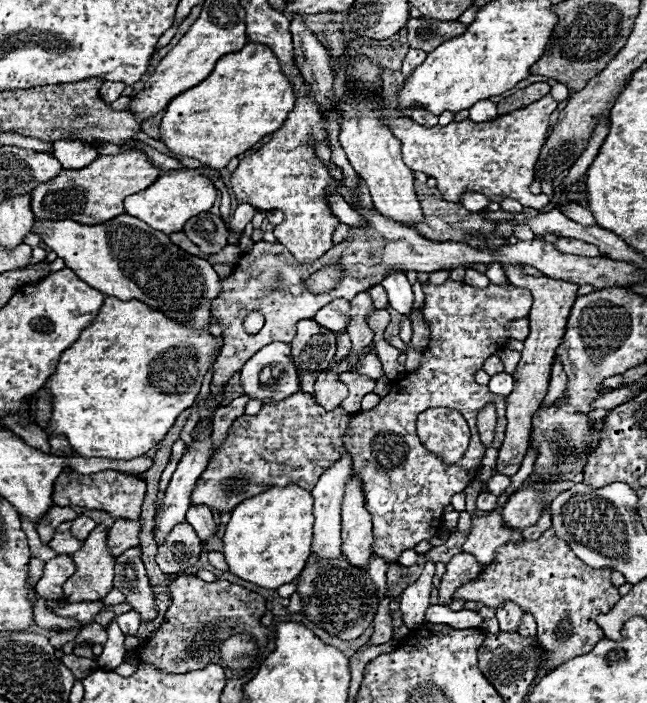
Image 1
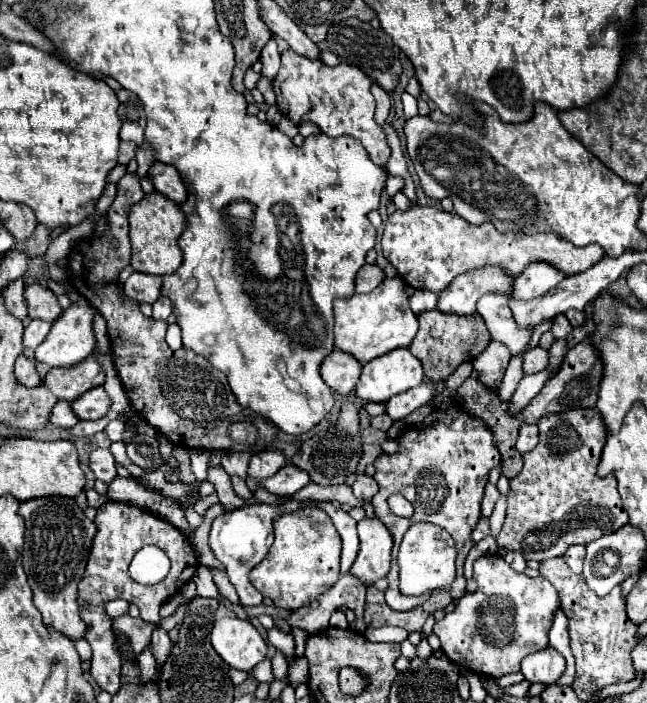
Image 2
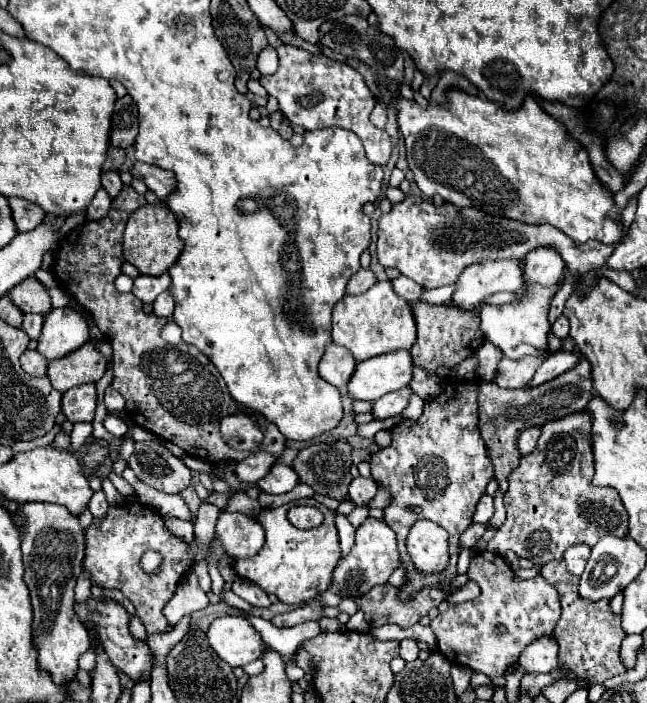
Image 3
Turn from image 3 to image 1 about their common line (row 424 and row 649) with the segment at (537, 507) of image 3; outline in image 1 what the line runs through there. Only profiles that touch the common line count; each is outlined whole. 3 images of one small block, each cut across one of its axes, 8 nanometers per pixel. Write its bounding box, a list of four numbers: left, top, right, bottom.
[452,528,620,672]

